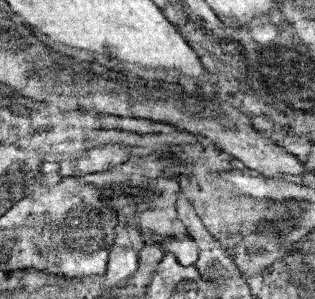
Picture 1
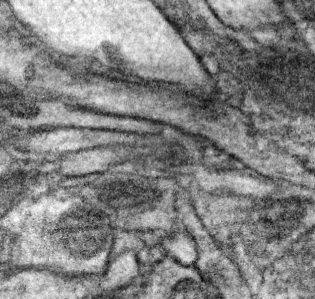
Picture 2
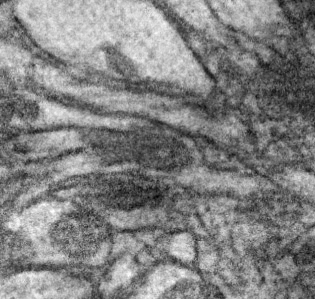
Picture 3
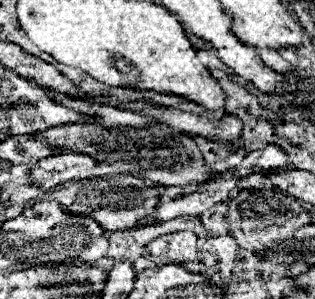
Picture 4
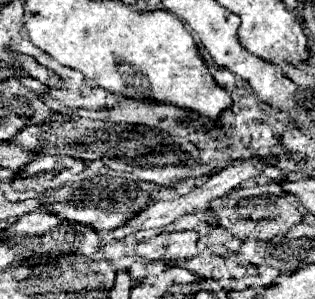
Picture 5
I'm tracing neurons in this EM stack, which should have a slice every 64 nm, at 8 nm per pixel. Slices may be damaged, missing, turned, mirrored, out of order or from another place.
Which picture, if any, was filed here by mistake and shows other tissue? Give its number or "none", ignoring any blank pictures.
none

